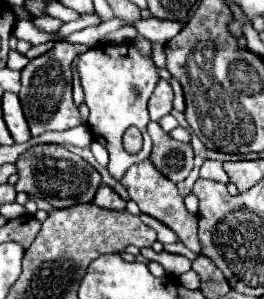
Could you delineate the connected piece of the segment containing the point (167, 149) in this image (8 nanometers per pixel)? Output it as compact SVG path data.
M149 123L149 135L153 139L153 151L149 161L173 183L183 181L193 169L193 149L189 143L171 139L157 123Z

